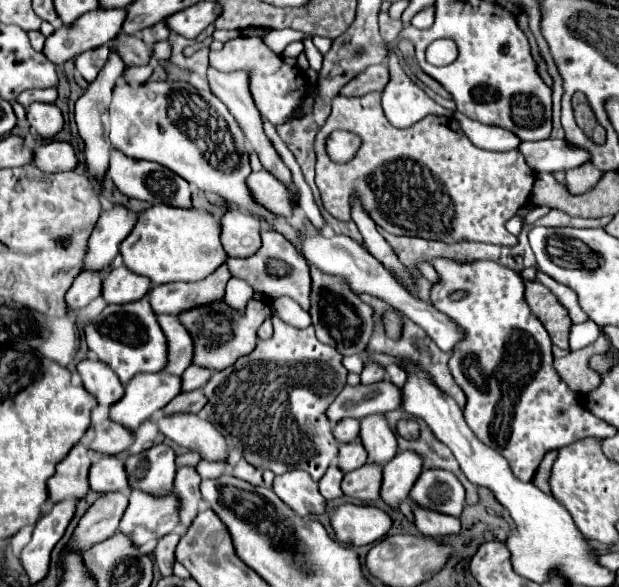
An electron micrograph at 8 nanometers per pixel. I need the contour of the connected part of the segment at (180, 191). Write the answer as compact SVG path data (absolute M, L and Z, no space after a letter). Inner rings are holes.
M112 150L110 154L110 168L108 176L116 184L116 188L126 194L128 198L144 200L150 204L168 204L176 208L192 208L192 194L188 188L188 182L184 182L180 176L176 176L172 170L164 168L162 164L152 164L146 160L126 160L122 152Z

